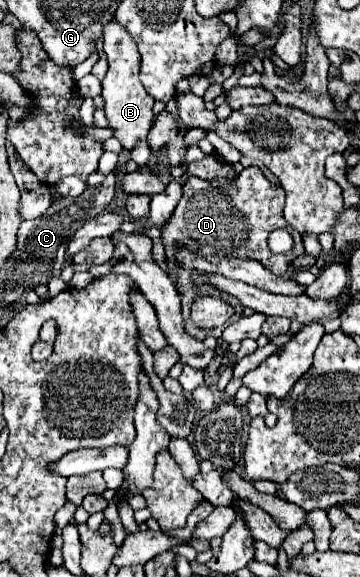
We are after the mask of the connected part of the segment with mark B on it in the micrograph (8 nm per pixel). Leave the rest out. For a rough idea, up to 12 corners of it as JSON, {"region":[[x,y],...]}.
{"region":[[104,26],[104,110],[126,150],[148,136],[154,98],[134,38]]}

